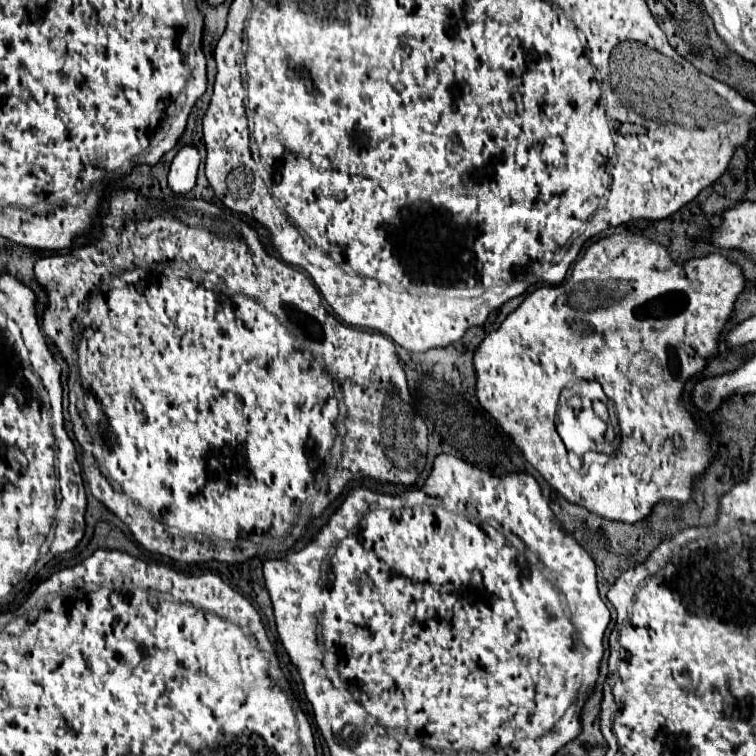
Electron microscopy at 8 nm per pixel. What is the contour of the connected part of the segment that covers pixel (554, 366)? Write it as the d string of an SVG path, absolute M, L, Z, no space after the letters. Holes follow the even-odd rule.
M623 231L609 239L601 239L587 247L585 255L574 265L563 285L542 285L541 289L529 293L525 301L511 315L507 315L503 325L483 339L473 357L477 371L477 399L483 409L499 421L503 431L511 435L525 459L543 475L551 489L557 489L561 493L559 497L565 497L569 503L581 505L605 519L625 523L645 519L651 507L661 499L687 503L693 483L691 477L705 471L705 463L713 459L717 443L713 435L697 427L693 415L681 403L681 391L686 380L698 376L704 370L707 359L717 355L717 337L733 313L733 303L743 291L743 283L745 279L741 269L719 253L693 259L685 265L675 265L665 245L659 245L645 235ZM577 383L587 387L587 393L591 395L591 401L587 403L591 403L589 409L595 415L594 404L600 404L606 411L603 416L597 417L609 425L607 435L611 437L613 429L619 431L619 449L613 451L613 455L603 451L587 451L583 457L577 457L567 451L563 439L559 437L557 429L561 423L559 411L563 409L563 395L567 395L565 403L583 405L583 401L573 401L573 397L569 399Z

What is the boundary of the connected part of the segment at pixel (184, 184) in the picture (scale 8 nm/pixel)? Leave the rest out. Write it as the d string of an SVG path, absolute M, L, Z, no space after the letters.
M181 147L171 163L169 187L175 193L189 193L195 187L199 169L199 151L195 147Z

